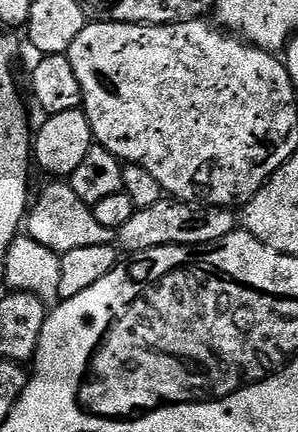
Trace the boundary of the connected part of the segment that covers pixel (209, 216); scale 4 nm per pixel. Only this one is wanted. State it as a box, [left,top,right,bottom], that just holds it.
[117,199,237,255]

